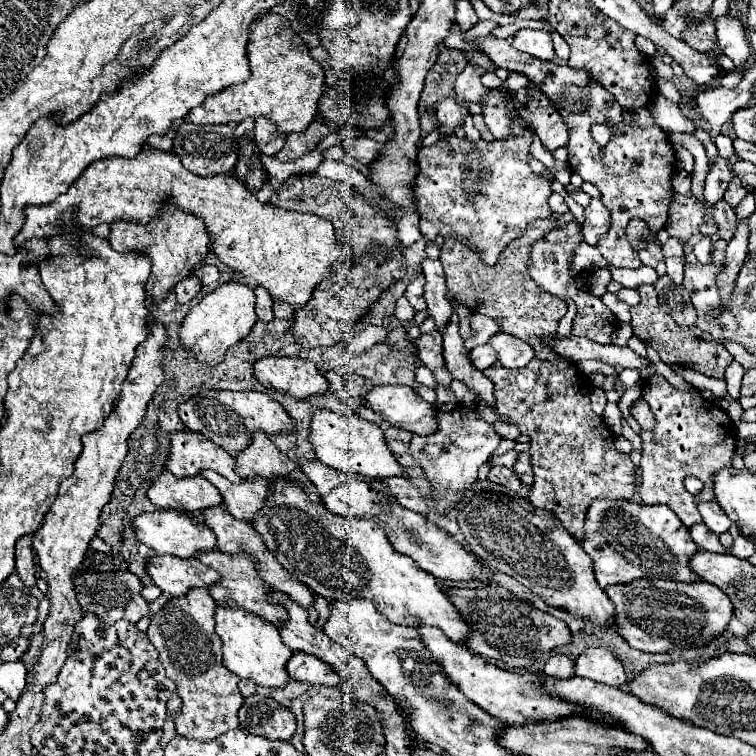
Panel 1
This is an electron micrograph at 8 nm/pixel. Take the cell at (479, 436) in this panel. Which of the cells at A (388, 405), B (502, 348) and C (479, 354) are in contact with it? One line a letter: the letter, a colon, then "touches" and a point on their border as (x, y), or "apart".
A: touches (430, 433)
B: apart
C: apart

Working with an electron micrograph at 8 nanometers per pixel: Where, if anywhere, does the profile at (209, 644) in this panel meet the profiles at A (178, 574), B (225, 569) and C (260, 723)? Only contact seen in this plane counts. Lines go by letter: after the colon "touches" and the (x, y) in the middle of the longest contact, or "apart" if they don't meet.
A: touches (189, 589)
B: touches (211, 595)
C: touches (238, 711)

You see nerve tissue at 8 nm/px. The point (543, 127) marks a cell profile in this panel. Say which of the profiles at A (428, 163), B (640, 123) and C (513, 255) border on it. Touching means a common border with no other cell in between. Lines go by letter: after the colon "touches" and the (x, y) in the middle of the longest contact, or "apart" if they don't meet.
A: touches (532, 126)
B: touches (550, 98)
C: apart

